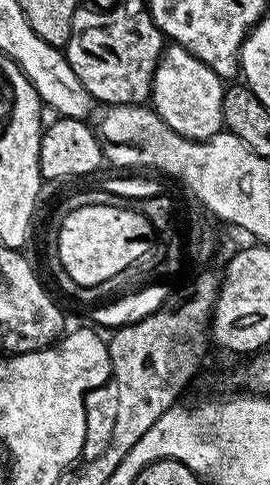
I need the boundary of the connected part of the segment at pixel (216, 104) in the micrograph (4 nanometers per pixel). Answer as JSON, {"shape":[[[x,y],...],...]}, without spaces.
{"shape":[[[168,45],[165,46],[152,78],[150,103],[160,114],[162,121],[166,121],[170,129],[174,129],[174,133],[187,139],[209,139],[218,134],[224,126],[224,89],[225,84],[216,76],[214,69],[198,61],[194,53],[190,53],[184,47]]]}

